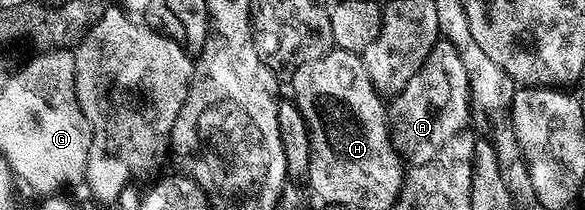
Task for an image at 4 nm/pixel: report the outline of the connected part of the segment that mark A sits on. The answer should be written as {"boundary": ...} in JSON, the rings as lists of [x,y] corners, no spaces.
{"boundary":[[[439,40],[428,52],[424,64],[420,64],[420,72],[404,84],[400,93],[393,95],[388,106],[388,121],[390,123],[390,143],[394,146],[399,158],[407,163],[423,166],[428,160],[440,152],[440,148],[453,134],[459,133],[462,126],[471,121],[470,116],[470,85],[467,84],[467,76],[464,72],[464,64],[456,52],[454,46],[445,40]]]}

